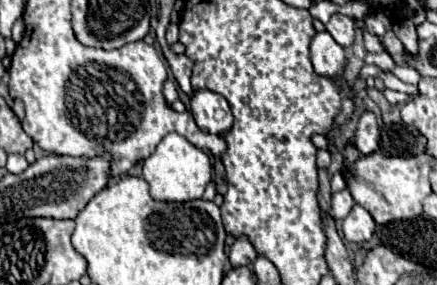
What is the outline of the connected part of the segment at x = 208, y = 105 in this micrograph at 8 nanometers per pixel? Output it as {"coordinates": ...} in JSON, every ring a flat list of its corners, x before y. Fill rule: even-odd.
{"coordinates":[[193,90,191,114,201,130,219,136,225,134,233,124,233,116,227,100,211,90]]}

